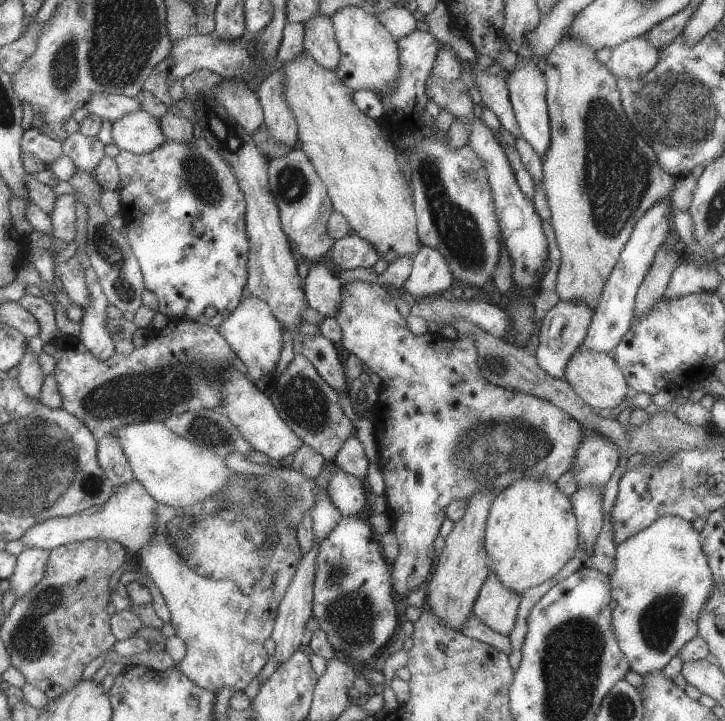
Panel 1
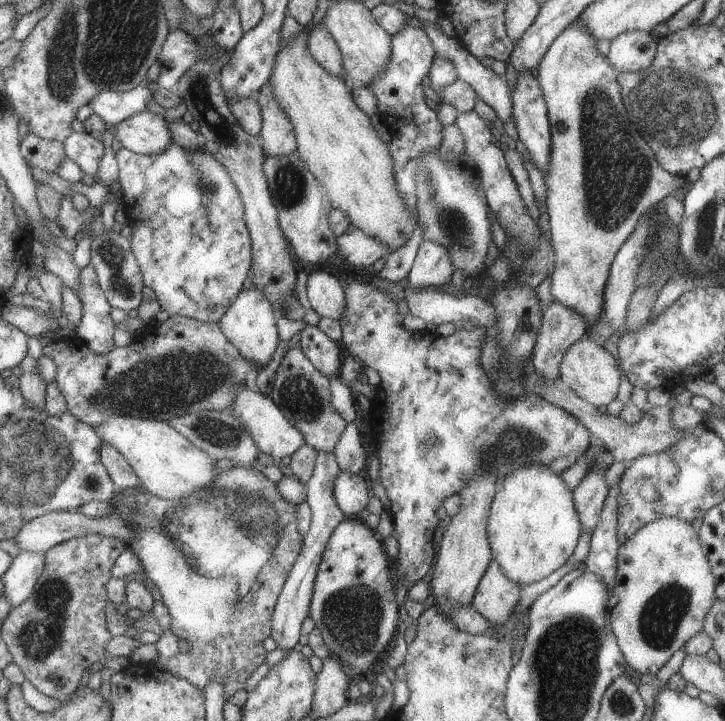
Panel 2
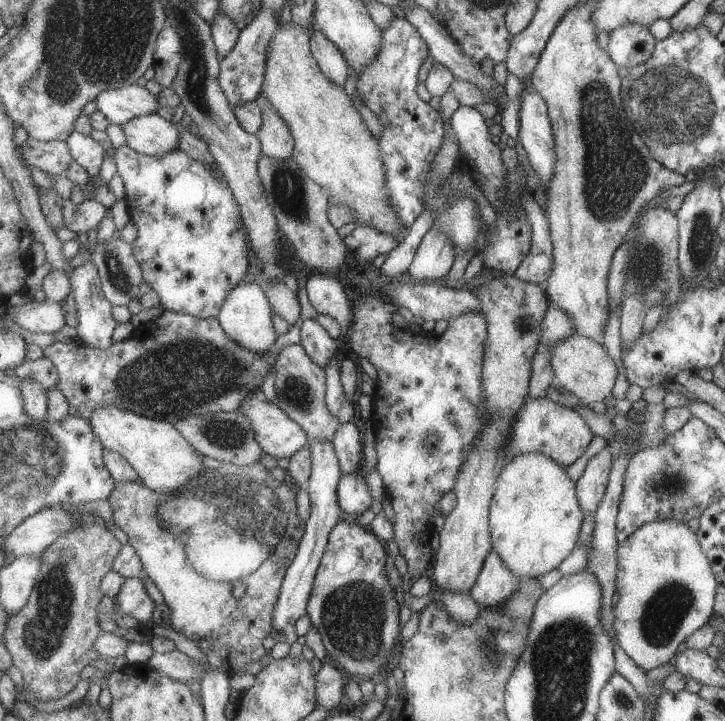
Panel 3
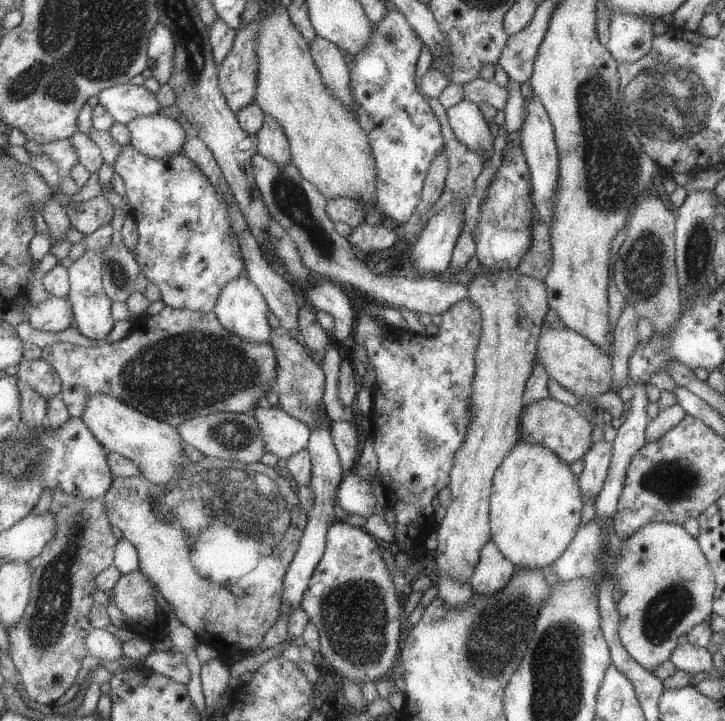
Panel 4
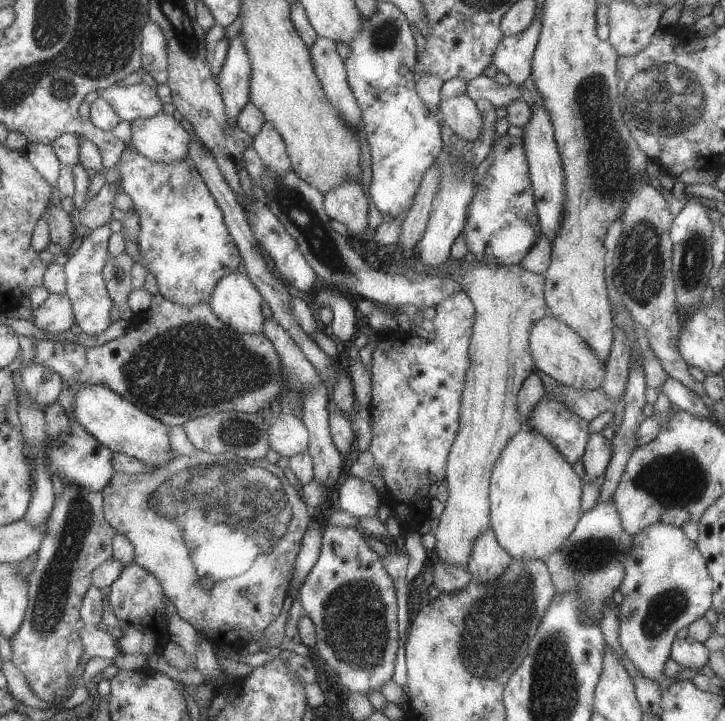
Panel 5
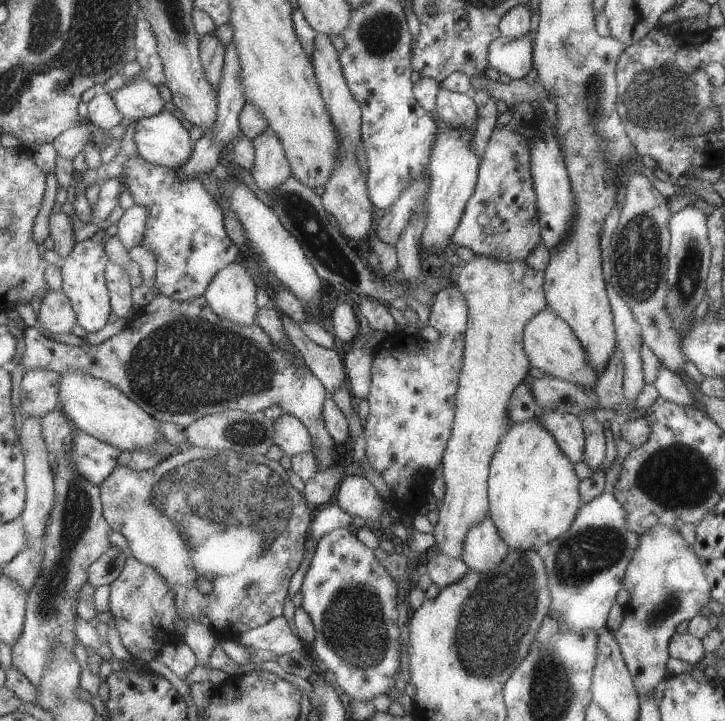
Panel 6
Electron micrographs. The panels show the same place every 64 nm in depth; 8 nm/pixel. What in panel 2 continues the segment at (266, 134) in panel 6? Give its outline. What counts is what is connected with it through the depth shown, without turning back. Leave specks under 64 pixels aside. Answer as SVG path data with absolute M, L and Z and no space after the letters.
M266 81L256 96L263 125L259 134L266 155L286 156L297 150L296 133L290 117L276 100L272 81Z

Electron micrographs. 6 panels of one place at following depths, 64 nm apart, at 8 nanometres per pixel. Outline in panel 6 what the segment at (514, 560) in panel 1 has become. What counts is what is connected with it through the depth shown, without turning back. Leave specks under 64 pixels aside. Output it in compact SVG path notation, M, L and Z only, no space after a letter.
M537 418L523 423L511 423L511 429L501 439L489 464L489 517L508 548L537 552L543 544L558 539L572 526L582 505L578 491L581 480L574 471L574 463L560 450L555 438Z

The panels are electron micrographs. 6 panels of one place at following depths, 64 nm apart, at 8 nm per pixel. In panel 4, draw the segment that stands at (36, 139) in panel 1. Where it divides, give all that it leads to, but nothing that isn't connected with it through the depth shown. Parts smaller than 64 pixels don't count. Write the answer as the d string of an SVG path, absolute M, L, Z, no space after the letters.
M60 139L46 144L27 140L24 147L32 157L40 157L41 155L49 157L58 167L62 179L68 177L72 167L79 162L71 139Z

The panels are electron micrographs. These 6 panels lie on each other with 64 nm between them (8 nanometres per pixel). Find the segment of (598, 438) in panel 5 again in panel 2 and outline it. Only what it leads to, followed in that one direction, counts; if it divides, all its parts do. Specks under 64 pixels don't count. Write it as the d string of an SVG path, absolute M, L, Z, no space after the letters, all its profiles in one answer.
M588 469L582 482L573 490L575 507L579 514L584 532L592 534L601 519L601 512L607 497L608 486L605 482L607 469Z

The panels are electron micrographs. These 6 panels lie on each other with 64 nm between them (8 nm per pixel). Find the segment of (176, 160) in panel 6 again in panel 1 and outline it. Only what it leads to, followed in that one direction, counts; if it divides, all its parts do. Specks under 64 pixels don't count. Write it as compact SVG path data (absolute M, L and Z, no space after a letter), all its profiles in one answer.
M142 109L116 120L113 123L113 138L120 150L136 155L148 154L168 140L160 128L160 120Z

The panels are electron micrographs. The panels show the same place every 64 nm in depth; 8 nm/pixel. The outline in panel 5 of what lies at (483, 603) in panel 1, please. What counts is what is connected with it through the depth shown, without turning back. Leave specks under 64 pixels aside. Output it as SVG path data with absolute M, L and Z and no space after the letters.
M490 528L476 539L467 570L476 583L492 583L500 578L512 561Z

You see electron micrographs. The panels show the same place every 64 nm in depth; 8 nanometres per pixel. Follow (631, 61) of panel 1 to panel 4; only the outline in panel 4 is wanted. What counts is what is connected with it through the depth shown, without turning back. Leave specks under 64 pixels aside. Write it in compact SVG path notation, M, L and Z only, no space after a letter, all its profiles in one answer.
M628 13L612 15L609 25L610 39L605 47L612 56L620 63L633 63L646 56L653 45L654 34L652 32L653 22L656 17L637 17Z

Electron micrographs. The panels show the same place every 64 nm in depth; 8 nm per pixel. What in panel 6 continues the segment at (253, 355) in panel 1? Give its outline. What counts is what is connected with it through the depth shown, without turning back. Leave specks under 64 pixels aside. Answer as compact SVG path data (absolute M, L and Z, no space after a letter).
M244 261L230 263L212 279L203 296L221 318L237 325L256 324L256 283Z

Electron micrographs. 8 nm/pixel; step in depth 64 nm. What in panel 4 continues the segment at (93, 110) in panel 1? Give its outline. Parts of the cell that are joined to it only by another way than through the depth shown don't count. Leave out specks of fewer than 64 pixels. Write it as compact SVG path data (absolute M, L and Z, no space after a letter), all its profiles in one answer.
M118 85L101 90L97 94L99 104L107 109L115 122L126 124L139 116L150 116L158 113L161 108L156 94L144 85Z

